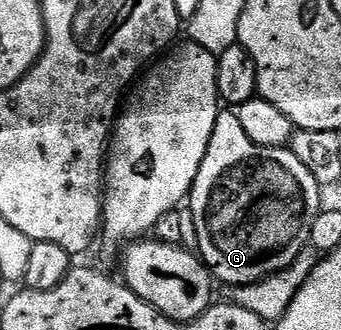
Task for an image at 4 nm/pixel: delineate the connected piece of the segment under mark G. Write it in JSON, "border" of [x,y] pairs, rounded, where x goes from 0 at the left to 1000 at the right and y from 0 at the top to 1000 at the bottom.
{"border":[[[645,336],[636,370],[625,382],[625,406],[613,418],[613,442],[601,455],[601,479],[578,515],[578,539],[566,552],[554,597],[554,627],[575,688],[578,733],[587,736],[581,773],[595,797],[604,800],[610,824],[639,858],[645,848],[648,858],[666,861],[663,867],[698,867],[704,861],[739,861],[845,812],[871,782],[871,770],[883,770],[883,758],[909,742],[912,688],[930,661],[930,648],[941,639],[941,621],[950,615],[950,609],[944,612],[947,594],[935,582],[944,579],[930,539],[918,539],[918,527],[906,527],[906,515],[883,491],[883,479],[871,479],[871,467],[859,467],[850,445],[792,448],[789,442],[754,442],[754,430],[742,430],[742,418],[730,418],[730,406],[718,406],[718,391],[707,382],[698,348],[686,336]]]}

